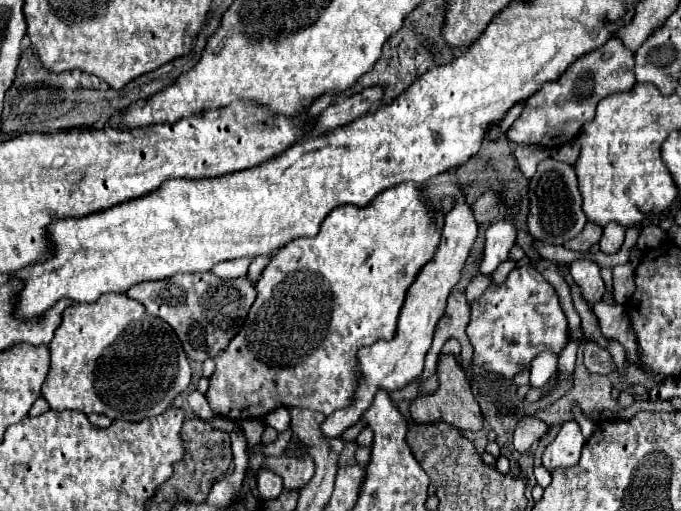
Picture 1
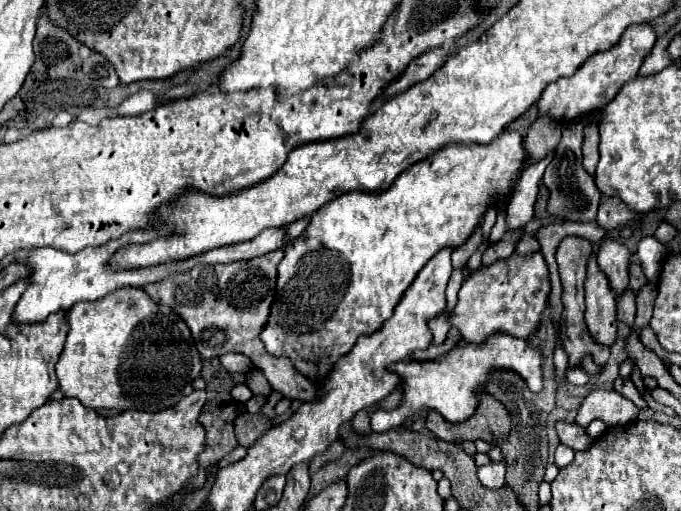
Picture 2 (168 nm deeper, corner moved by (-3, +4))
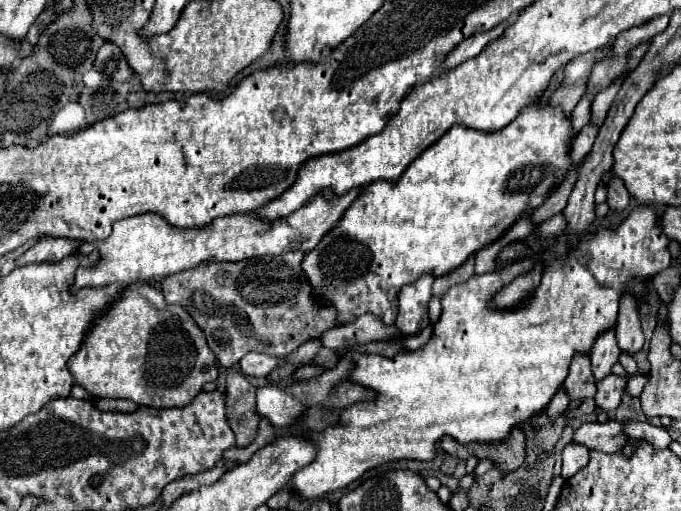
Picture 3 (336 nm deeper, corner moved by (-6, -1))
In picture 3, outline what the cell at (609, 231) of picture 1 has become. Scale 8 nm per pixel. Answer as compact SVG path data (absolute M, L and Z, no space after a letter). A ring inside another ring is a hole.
M629 291L621 295L615 331L617 331L617 343L623 351L635 353L643 347L643 333L639 327L639 305Z

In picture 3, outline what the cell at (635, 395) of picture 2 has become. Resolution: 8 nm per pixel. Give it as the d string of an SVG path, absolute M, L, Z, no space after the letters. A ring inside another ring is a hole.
M607 375L597 383L597 393L595 393L595 403L603 409L615 409L621 401L621 395L625 391L627 377L621 375Z

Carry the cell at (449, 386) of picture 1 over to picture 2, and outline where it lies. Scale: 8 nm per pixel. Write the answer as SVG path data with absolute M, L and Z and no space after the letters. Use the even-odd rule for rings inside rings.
M480 396L480 406L472 418L464 424L444 424L444 420L436 414L428 418L426 428L434 432L440 440L446 442L466 442L466 440L484 440L488 444L498 444L510 434L510 416L502 402L494 396Z

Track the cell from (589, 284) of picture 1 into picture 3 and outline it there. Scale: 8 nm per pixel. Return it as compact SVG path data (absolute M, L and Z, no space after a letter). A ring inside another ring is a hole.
M607 329L595 339L591 347L591 365L593 365L593 375L597 381L611 373L611 367L613 363L617 363L619 353L621 349L615 339L615 329Z

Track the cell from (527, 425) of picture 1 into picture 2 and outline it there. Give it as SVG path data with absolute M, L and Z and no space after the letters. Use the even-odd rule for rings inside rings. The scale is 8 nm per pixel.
M558 422L556 432L558 432L560 440L574 450L584 450L584 448L590 448L590 444L592 444L592 438L586 434L586 428L582 428L576 422L574 424L572 422Z

